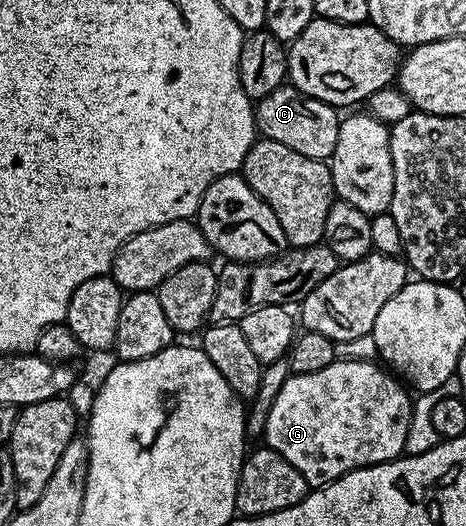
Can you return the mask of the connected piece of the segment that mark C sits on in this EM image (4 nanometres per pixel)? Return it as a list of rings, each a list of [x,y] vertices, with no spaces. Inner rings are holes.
[[[282,86],[271,90],[262,100],[256,101],[255,115],[258,133],[271,142],[279,142],[295,154],[303,154],[307,158],[328,161],[335,150],[335,142],[339,142],[338,109],[327,102],[319,102],[319,98],[311,98],[298,88]]]

